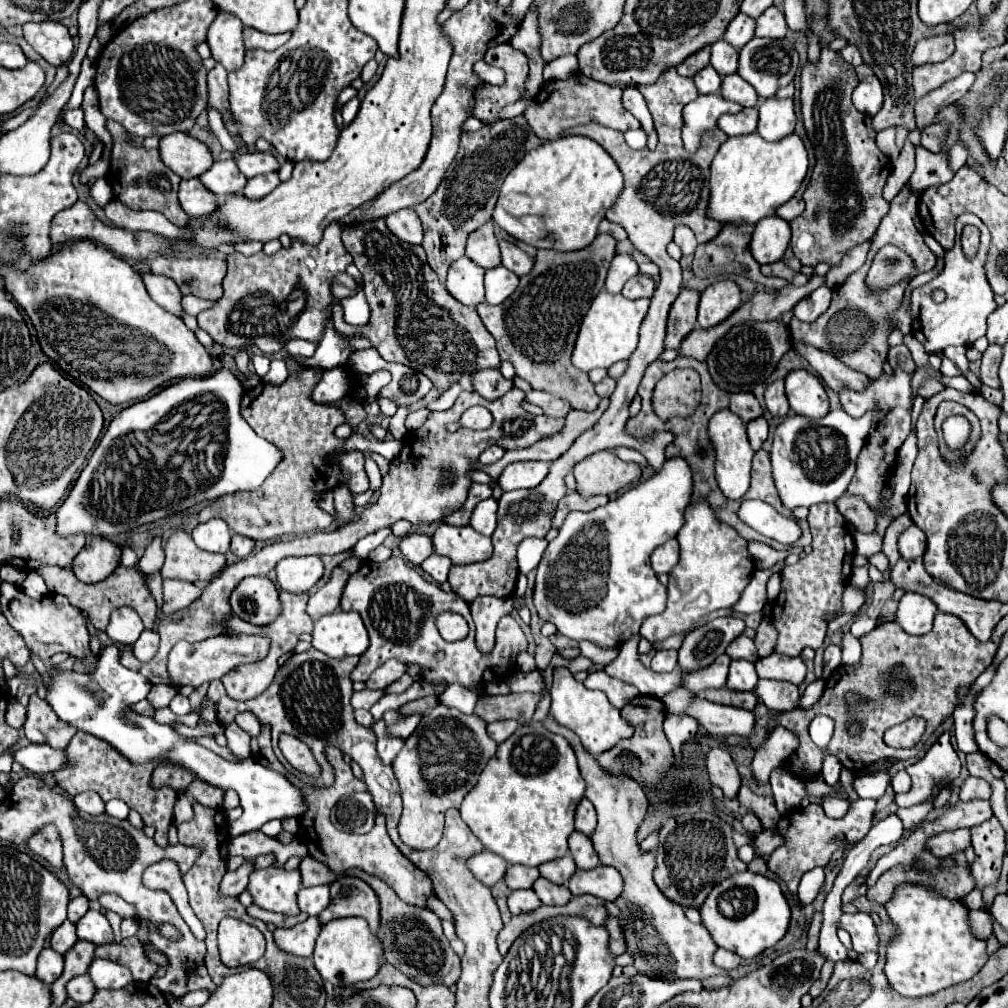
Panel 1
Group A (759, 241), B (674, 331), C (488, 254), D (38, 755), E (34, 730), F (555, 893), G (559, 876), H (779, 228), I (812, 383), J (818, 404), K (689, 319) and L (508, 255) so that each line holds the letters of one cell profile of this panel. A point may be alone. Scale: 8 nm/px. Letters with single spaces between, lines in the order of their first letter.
A H
B K
C
D
E
F
G
I J
L

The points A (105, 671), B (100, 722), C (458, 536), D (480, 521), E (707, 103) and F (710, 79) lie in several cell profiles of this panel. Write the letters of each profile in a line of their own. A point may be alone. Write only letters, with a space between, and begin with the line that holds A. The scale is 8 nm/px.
A B
C
D
E
F

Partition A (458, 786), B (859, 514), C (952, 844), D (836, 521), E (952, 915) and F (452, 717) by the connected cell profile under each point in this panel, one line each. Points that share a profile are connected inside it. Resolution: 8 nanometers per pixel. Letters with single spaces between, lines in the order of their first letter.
A F
B
C
D
E

